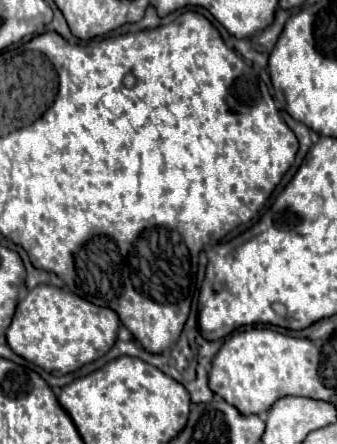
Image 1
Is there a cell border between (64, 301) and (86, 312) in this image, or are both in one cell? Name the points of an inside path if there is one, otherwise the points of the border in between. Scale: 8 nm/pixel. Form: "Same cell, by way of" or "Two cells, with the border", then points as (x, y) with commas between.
Same cell, by way of (85, 308)

